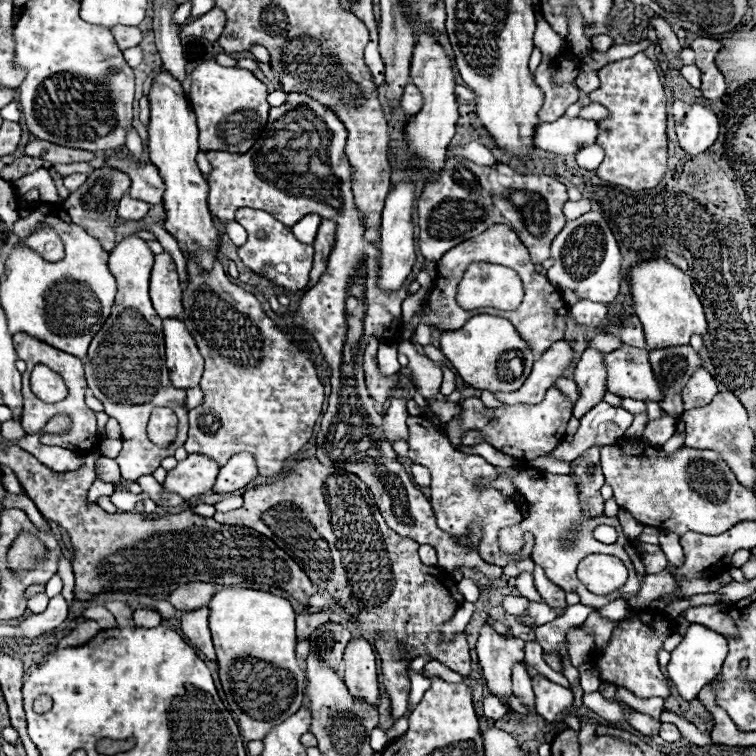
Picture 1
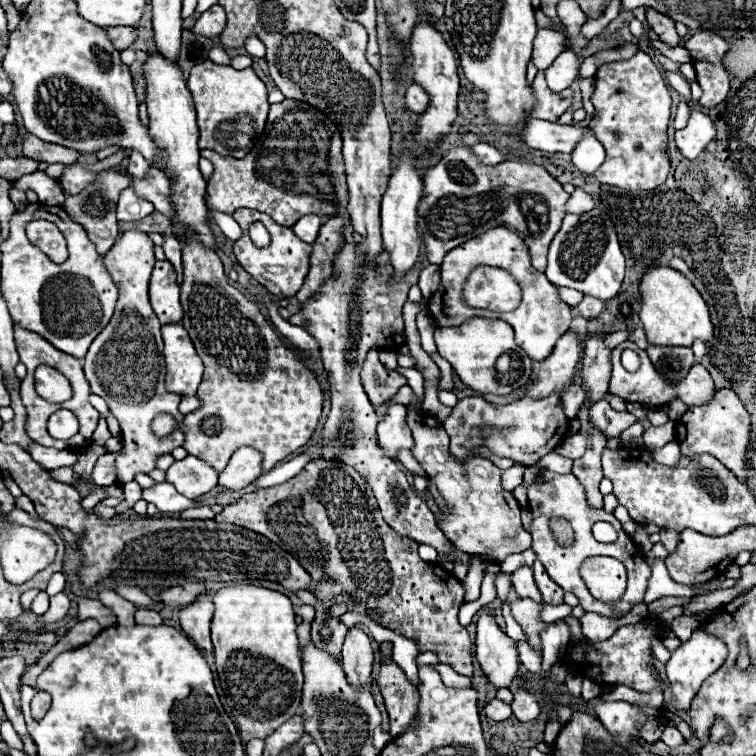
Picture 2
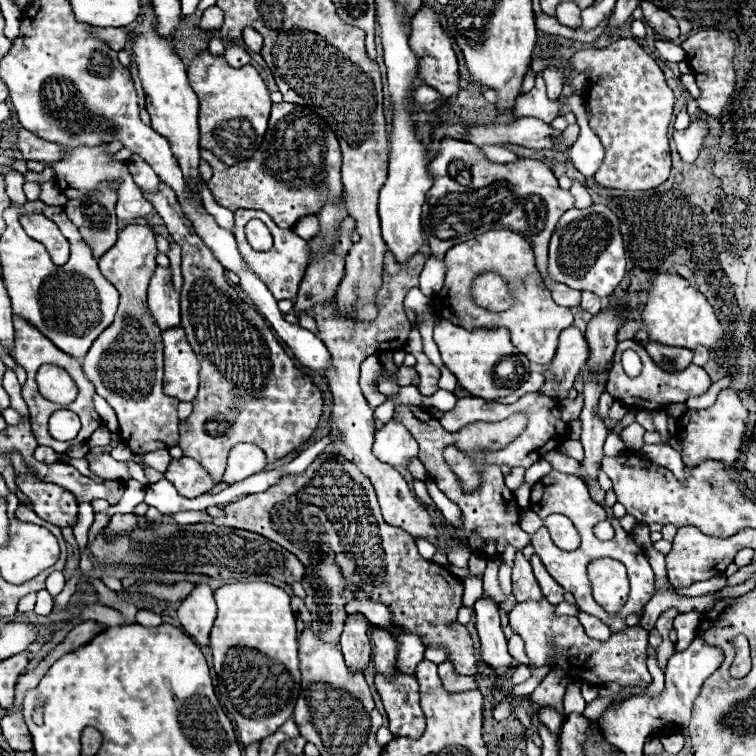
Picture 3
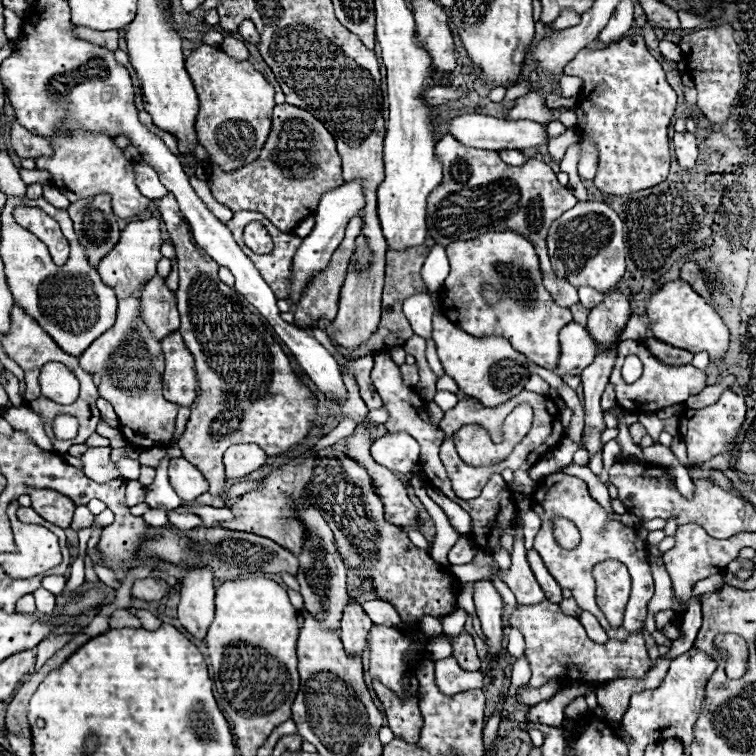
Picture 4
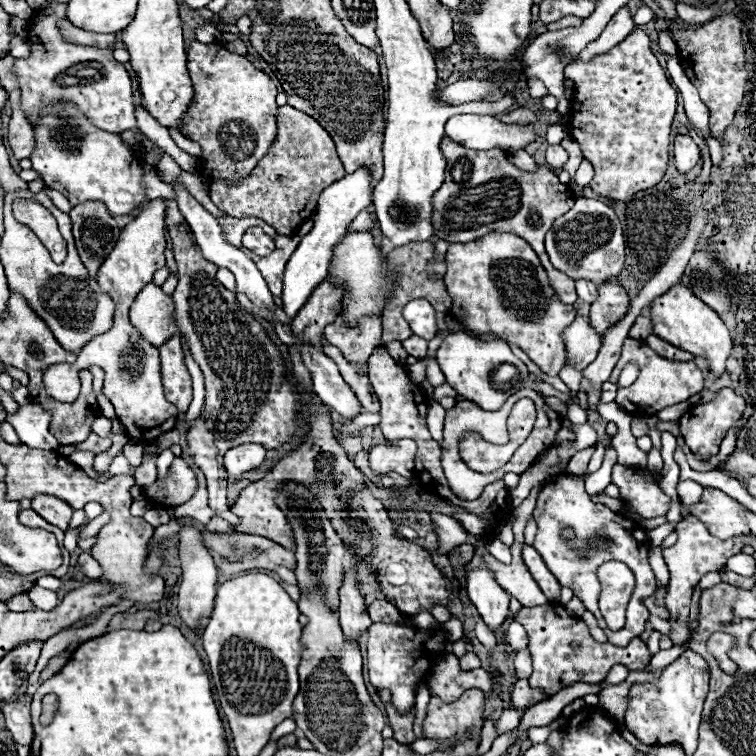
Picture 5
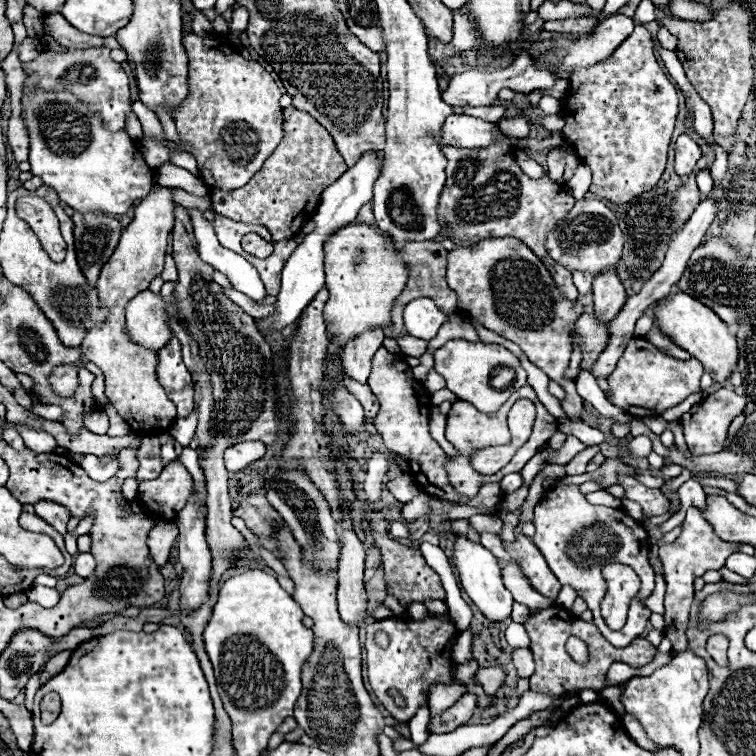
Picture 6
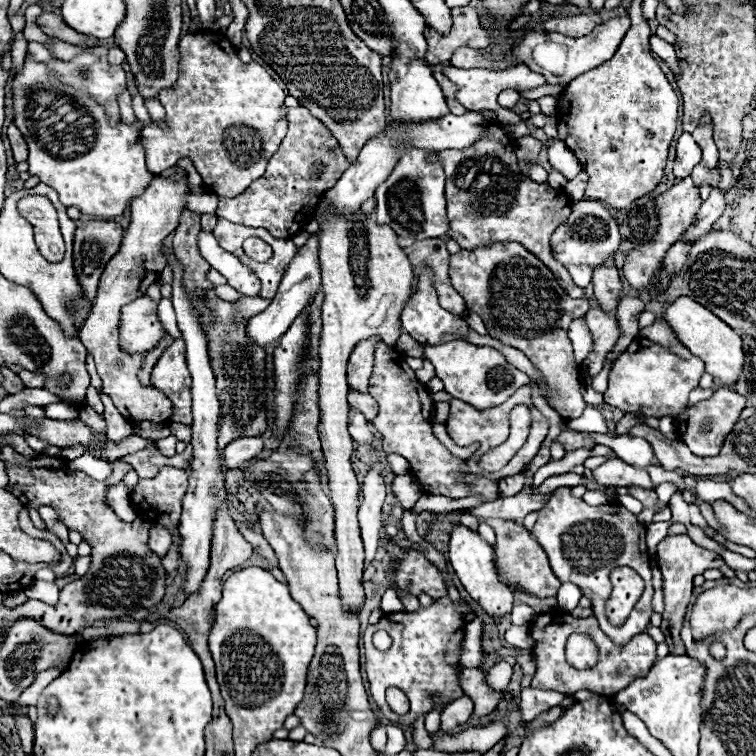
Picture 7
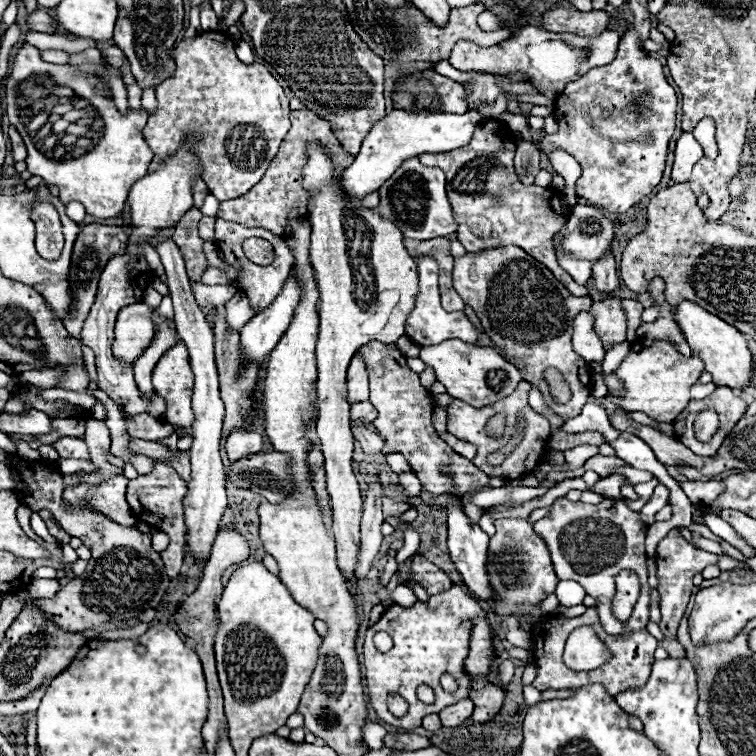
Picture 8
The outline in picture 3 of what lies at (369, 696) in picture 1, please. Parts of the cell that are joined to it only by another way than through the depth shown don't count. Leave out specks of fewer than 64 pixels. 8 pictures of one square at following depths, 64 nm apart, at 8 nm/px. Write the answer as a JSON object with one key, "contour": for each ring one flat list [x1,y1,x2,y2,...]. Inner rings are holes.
{"contour":[[352,618,346,620,340,648,344,654,344,660,352,668,352,672,364,672,370,664,372,648,368,638,368,624,364,618]]}

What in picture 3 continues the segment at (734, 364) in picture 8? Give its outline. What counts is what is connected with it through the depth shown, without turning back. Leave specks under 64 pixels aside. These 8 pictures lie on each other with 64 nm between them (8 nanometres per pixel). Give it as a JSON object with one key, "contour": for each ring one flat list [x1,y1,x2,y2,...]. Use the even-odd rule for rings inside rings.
{"contour":[[660,272,652,276,648,300,642,310,642,322,646,324,650,340,666,346,680,346,694,350,698,344,702,344,706,348,714,348,724,336,722,326,708,300,686,278,674,272]]}

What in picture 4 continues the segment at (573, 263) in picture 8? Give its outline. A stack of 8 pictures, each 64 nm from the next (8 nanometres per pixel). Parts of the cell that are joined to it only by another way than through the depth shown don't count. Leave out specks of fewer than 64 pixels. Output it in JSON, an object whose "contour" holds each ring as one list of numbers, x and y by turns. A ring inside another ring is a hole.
{"contour":[[580,286,580,288,578,288,578,294,580,294,582,306,586,306,586,308,590,308,590,310,592,310,596,304,600,304,600,300,604,300,604,294,596,292,596,290,590,288,590,286]]}

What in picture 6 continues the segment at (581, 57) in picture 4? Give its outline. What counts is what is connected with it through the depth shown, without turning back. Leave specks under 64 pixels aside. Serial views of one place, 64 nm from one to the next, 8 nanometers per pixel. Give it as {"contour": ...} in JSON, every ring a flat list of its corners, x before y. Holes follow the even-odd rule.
{"contour":[[636,24,634,32,616,48,612,56,608,56,608,60,600,60,600,64,594,64,592,68,576,68,568,80,570,90,566,98,568,106,564,104,562,110,566,120,562,136,592,170,590,192,614,204,626,204,642,192,652,190,666,168,670,138,678,114,678,92,656,62,650,32,642,24]]}

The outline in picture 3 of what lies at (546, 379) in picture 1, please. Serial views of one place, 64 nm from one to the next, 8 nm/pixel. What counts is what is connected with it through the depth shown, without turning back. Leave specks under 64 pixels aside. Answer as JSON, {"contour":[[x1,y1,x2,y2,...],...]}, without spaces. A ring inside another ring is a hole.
{"contour":[[570,326,560,334,558,352,552,358,552,364,548,364,548,372,552,374,552,380,546,380,544,386,538,390,538,394,564,398,564,394,572,388,574,378,584,368,588,360,588,344,584,334]]}

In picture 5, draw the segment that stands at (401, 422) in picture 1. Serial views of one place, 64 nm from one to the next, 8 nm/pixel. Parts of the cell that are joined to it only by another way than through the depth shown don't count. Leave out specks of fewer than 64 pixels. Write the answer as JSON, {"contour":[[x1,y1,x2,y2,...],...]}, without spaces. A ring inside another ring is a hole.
{"contour":[[398,440,398,442,382,442,374,446,370,452,370,468,374,474,382,472,398,472,402,476,414,476,414,456,416,442,414,440]]}

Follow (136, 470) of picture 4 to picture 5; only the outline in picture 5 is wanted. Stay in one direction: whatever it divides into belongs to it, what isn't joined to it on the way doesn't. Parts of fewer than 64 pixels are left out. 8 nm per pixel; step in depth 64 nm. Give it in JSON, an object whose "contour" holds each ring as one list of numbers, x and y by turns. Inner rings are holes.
{"contour":[[122,454,114,458,114,462,110,464,108,472,110,472,112,476,118,476,118,474,132,474,132,476,134,476,134,468,128,464,128,460,126,460]]}

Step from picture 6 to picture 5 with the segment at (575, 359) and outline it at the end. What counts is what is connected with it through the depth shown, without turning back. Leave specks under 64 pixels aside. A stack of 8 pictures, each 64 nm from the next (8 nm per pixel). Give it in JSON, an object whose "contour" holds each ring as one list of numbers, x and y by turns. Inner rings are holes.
{"contour":[[564,366,564,368,562,368,562,372,560,372,558,376,564,380,564,384,568,384,568,388,570,388,570,390,574,390,574,392,578,392,578,390,580,390,582,374,580,374,580,372,576,372,572,366]]}

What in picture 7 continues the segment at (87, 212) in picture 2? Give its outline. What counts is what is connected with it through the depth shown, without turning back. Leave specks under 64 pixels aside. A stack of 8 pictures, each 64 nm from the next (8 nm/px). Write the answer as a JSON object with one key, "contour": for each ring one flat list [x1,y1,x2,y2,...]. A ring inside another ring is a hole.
{"contour":[[90,220,76,228,74,268,88,298,96,296,100,274,106,262,118,252,124,228,118,222]]}

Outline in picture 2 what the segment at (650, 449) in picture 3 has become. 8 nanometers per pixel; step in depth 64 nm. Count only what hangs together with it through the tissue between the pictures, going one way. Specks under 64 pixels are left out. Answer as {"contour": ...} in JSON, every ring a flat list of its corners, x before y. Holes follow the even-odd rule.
{"contour":[[672,440,654,452,654,460,660,464,666,464,666,466,674,466,678,462,678,458,680,458,680,442,678,440]]}

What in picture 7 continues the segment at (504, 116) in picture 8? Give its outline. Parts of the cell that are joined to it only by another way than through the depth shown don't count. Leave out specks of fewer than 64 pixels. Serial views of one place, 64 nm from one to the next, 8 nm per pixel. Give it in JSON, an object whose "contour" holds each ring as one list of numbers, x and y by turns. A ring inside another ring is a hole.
{"contour":[[516,64,512,68,504,68,504,70,486,70,486,68,470,68,470,70,464,70,464,68,454,68,454,66,446,66,444,70,444,76,448,76,448,80,452,80,458,88,456,92,456,100,466,108,466,110,494,110,500,115,501,123,517,124,522,122,520,115,512,112,509,109,503,108,498,104,498,94,504,90,504,88,512,88,512,90,532,90,536,86,544,86,546,80,544,76,528,70,526,64]]}

